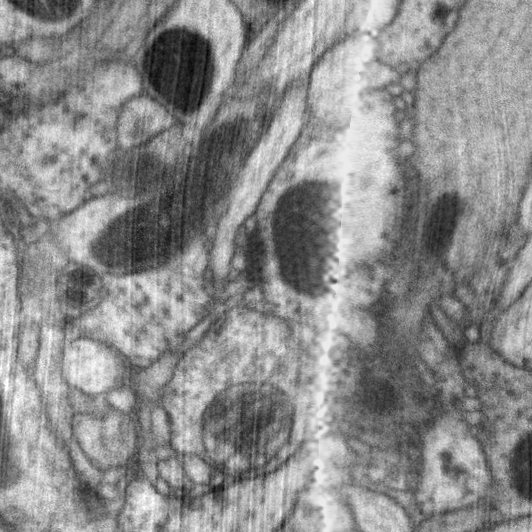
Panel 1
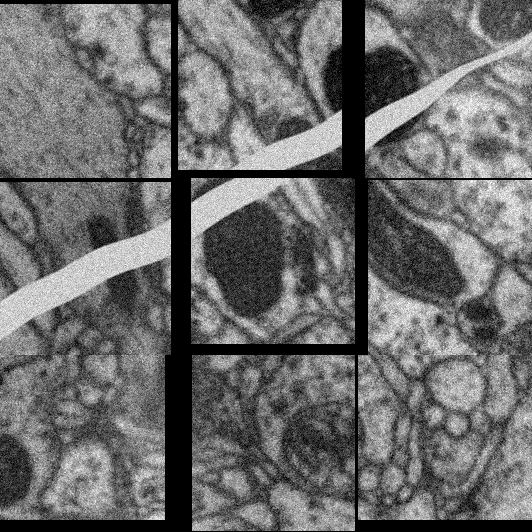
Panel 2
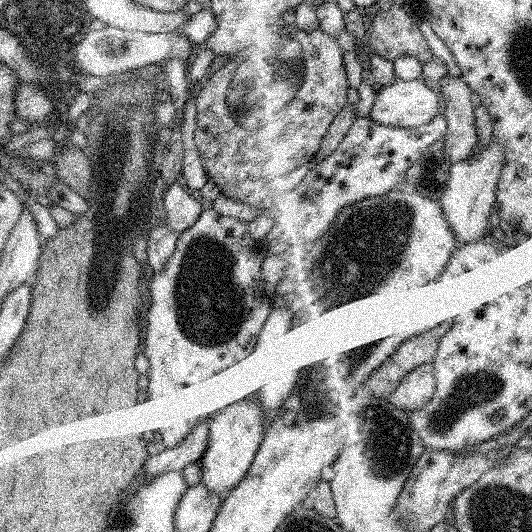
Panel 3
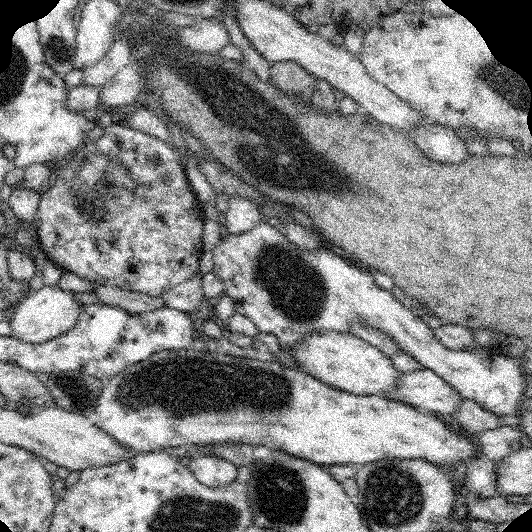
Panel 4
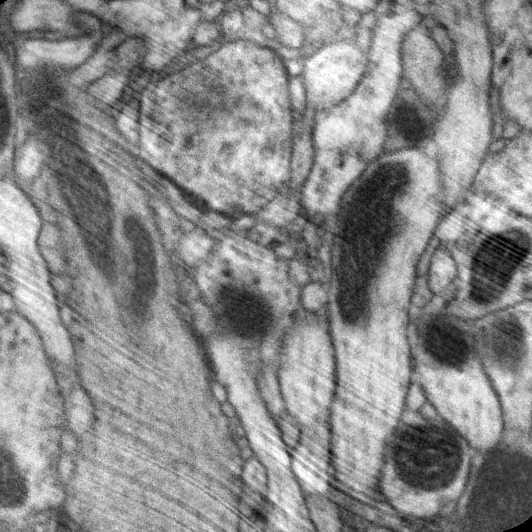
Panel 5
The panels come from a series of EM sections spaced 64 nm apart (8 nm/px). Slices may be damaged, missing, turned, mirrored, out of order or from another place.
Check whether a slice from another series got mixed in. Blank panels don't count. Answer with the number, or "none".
none

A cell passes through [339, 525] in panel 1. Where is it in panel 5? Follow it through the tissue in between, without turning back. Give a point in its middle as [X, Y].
[66, 52]

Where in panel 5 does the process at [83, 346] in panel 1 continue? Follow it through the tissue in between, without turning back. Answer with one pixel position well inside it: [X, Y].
[329, 73]

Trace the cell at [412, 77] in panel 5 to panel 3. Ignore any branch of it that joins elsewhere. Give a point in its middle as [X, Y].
[461, 135]

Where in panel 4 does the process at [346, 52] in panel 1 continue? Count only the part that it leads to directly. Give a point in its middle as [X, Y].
[345, 362]

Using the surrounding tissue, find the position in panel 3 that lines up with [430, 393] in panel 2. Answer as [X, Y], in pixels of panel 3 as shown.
[382, 98]

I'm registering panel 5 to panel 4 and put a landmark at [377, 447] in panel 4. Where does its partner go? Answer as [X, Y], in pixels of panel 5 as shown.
[381, 433]

